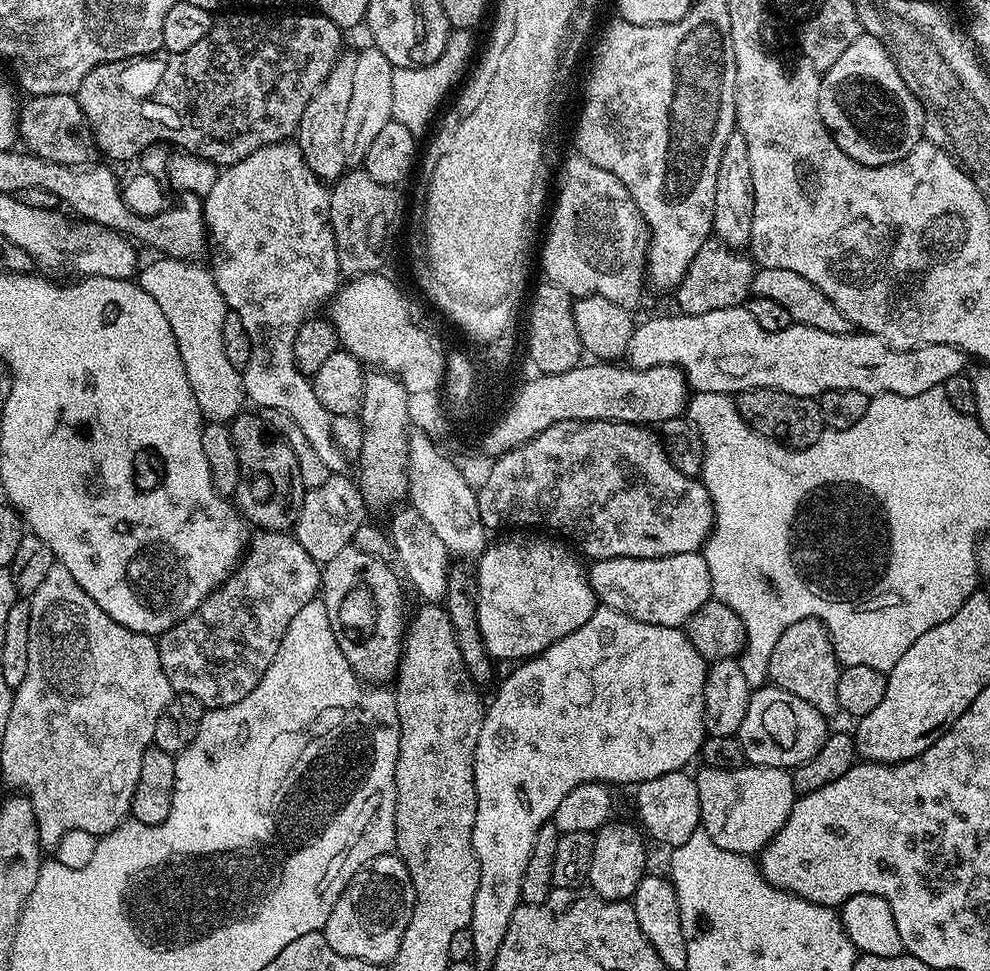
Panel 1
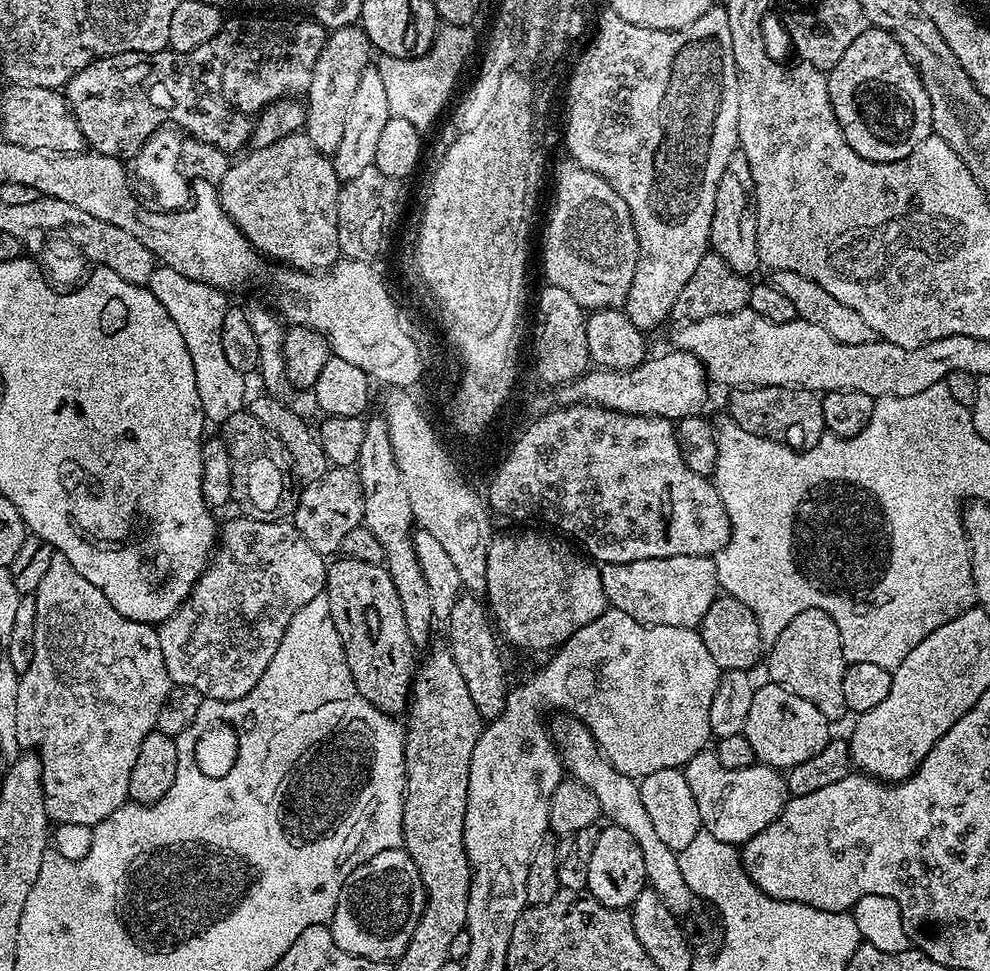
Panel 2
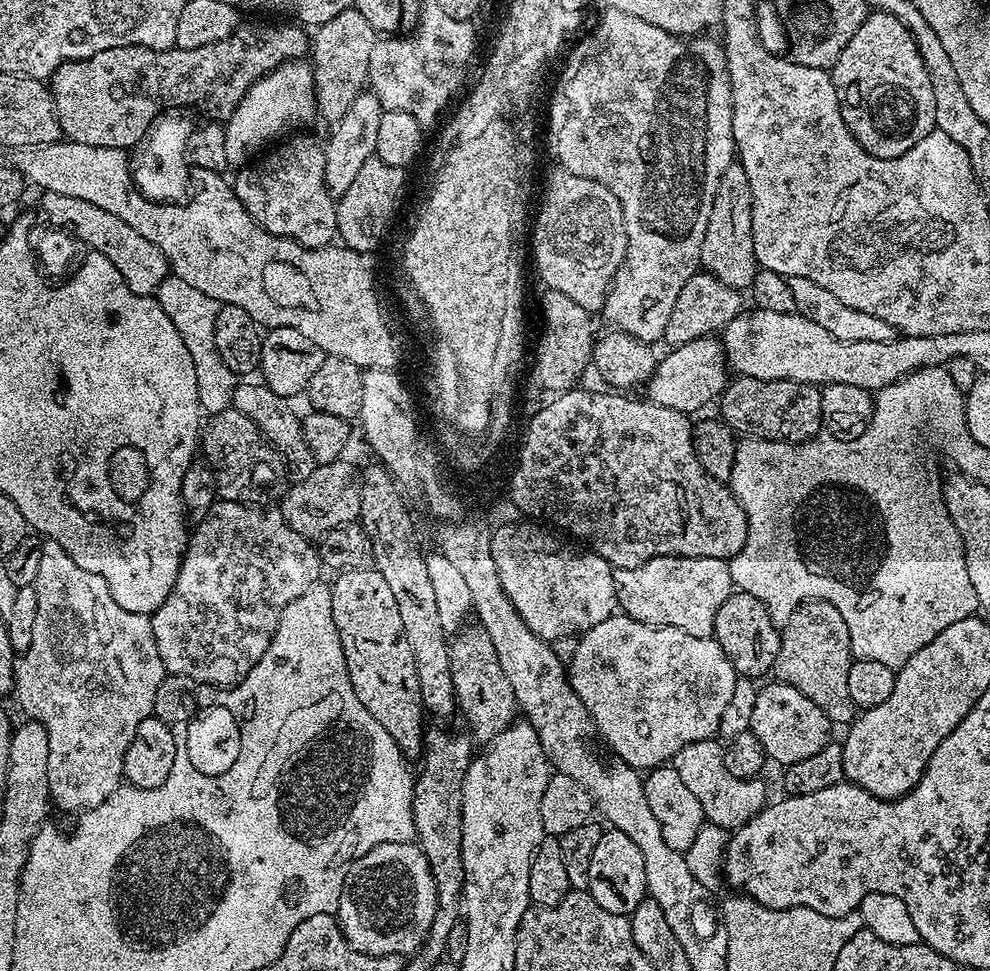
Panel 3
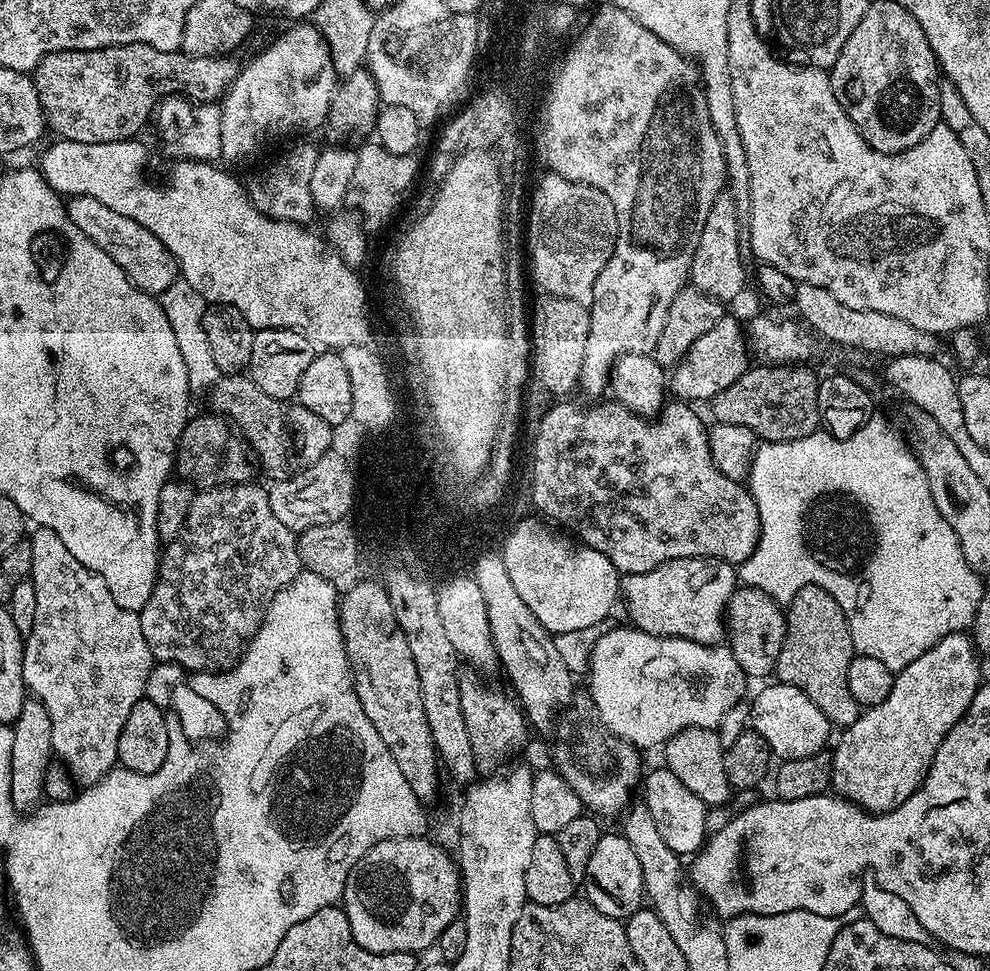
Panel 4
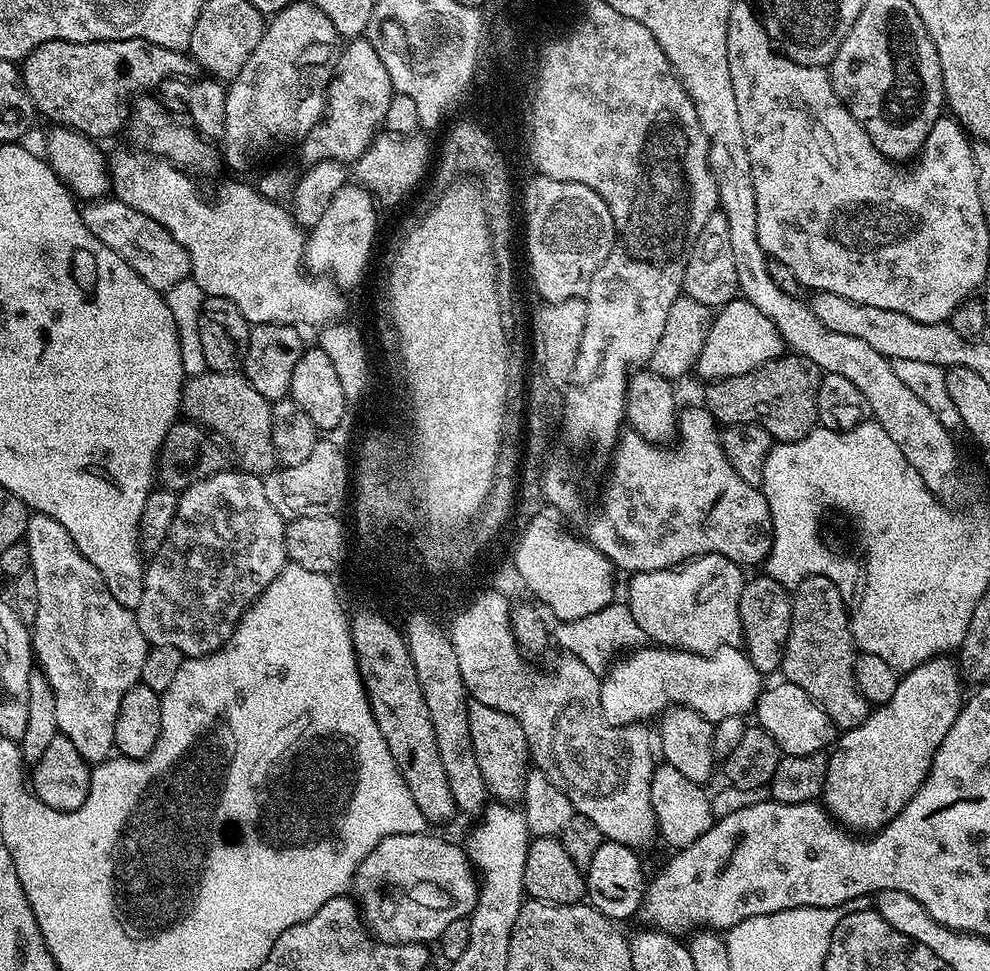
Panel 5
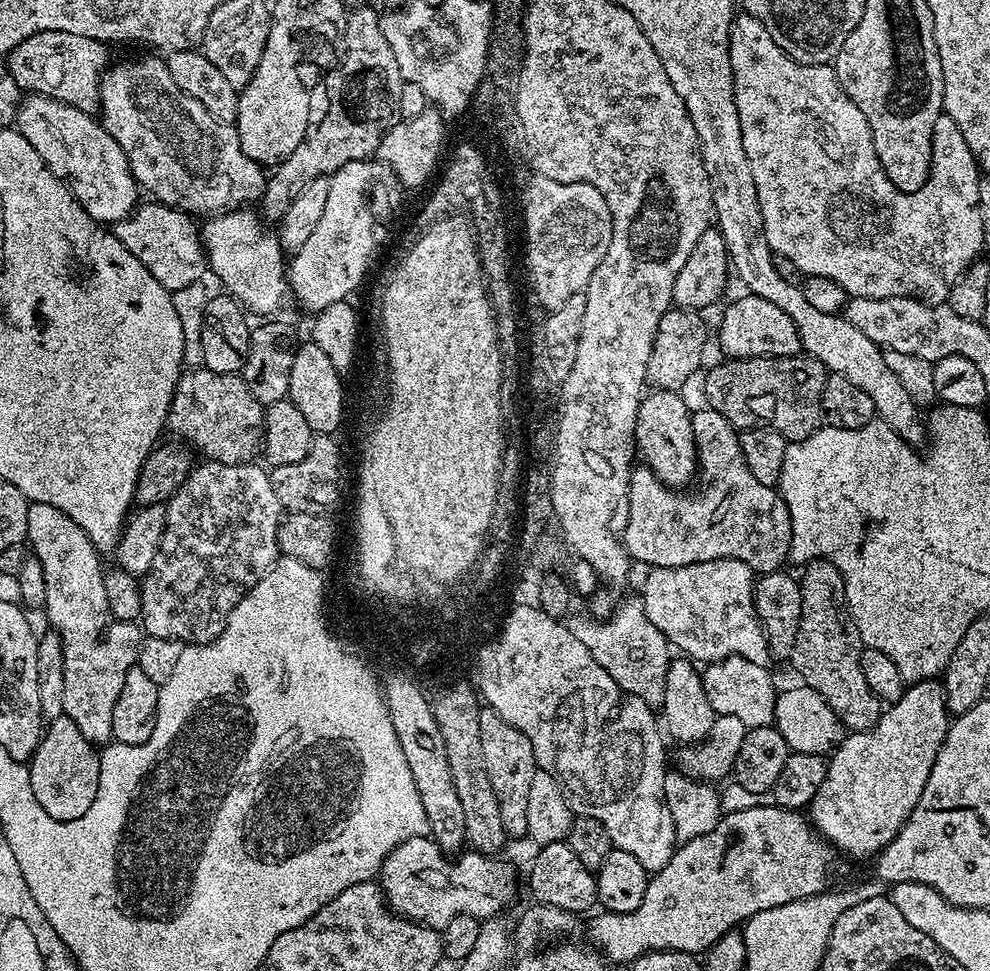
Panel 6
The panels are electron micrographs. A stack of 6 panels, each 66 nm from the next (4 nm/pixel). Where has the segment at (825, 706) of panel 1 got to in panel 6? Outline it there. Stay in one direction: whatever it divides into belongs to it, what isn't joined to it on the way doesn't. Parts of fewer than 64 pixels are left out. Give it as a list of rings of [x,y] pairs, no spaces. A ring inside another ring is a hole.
[[[809,560],[799,573],[802,590],[802,618],[798,626],[798,642],[790,657],[790,665],[800,675],[799,683],[814,690],[838,714],[849,733],[867,732],[880,721],[882,702],[866,686],[862,675],[860,631],[852,621],[844,602],[844,579],[829,560]]]

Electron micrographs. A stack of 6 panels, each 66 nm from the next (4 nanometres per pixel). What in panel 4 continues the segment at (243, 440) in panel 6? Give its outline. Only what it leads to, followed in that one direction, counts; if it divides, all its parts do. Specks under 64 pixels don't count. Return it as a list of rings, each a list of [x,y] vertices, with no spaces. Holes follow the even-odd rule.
[[[246,374],[221,375],[212,391],[207,393],[206,400],[212,403],[213,413],[227,418],[235,425],[239,435],[244,437],[251,451],[258,457],[259,467],[260,464],[264,467],[269,481],[282,480],[289,475],[290,433],[286,423],[286,408],[281,401],[270,398],[270,394],[265,394],[263,390],[258,390],[258,386]]]

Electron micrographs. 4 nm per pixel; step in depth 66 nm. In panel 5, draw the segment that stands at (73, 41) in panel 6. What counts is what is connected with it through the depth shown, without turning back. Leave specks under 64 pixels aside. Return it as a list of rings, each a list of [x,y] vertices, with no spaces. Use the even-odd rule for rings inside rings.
[[[126,38],[125,40],[91,40],[85,44],[78,42],[66,42],[65,40],[51,40],[42,46],[38,46],[27,56],[22,62],[22,75],[24,77],[24,89],[31,94],[34,101],[34,108],[37,113],[40,112],[44,116],[50,116],[57,125],[73,128],[74,131],[80,132],[83,136],[87,136],[89,140],[104,142],[107,136],[112,136],[116,131],[123,129],[126,124],[126,116],[124,120],[124,91],[127,88],[156,88],[163,80],[168,80],[171,76],[188,76],[194,69],[194,61],[191,56],[184,52],[175,52],[169,48],[163,48],[157,44],[146,42],[142,38]]]

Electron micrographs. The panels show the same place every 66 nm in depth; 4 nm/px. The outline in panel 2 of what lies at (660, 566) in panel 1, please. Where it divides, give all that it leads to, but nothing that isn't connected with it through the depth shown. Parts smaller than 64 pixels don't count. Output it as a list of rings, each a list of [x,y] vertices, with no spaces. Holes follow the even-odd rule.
[[[711,556],[646,558],[638,562],[600,564],[605,601],[643,624],[699,629],[706,610],[721,591],[718,570]]]

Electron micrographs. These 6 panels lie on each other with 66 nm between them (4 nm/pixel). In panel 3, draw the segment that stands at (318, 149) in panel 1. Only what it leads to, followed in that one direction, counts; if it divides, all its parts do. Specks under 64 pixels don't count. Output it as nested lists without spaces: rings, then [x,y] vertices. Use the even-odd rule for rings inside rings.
[[[355,10],[342,12],[319,25],[310,36],[310,63],[316,83],[316,111],[319,119],[335,122],[350,110],[350,102],[365,91],[370,70],[370,54],[378,34]]]

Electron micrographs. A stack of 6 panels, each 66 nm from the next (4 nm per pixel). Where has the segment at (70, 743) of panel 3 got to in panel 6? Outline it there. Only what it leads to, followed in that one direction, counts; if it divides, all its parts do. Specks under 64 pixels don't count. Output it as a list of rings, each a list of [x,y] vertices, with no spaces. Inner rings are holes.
[[[50,504],[28,505],[28,538],[31,555],[42,562],[42,572],[46,574],[46,602],[48,620],[53,629],[60,634],[60,645],[64,647],[62,674],[66,691],[62,694],[63,715],[75,722],[86,739],[97,746],[112,740],[112,719],[118,694],[122,694],[122,682],[126,674],[137,667],[142,643],[142,632],[135,623],[117,620],[113,617],[108,601],[108,591],[104,585],[105,569],[100,569],[101,553],[90,542],[86,530],[75,524],[62,510]]]

